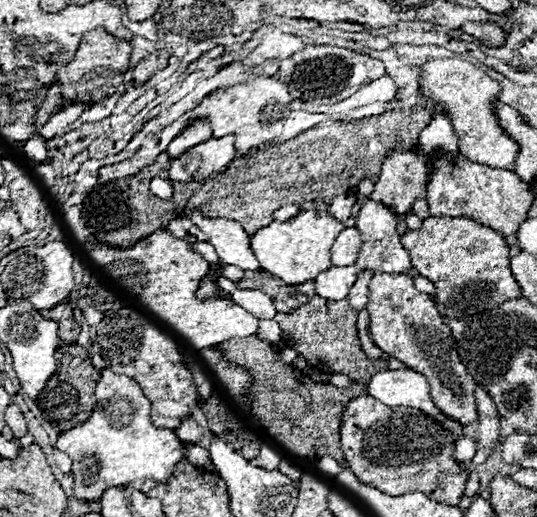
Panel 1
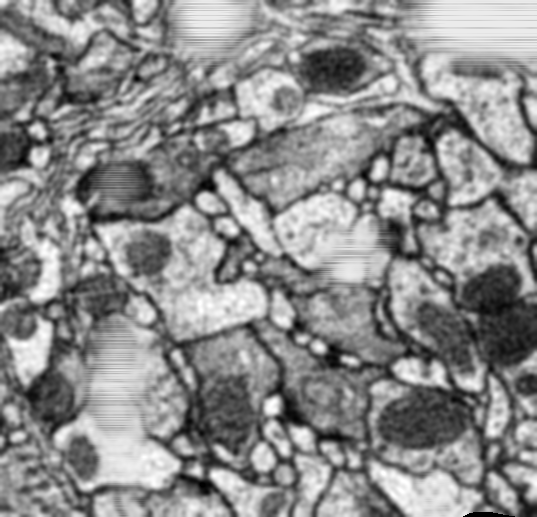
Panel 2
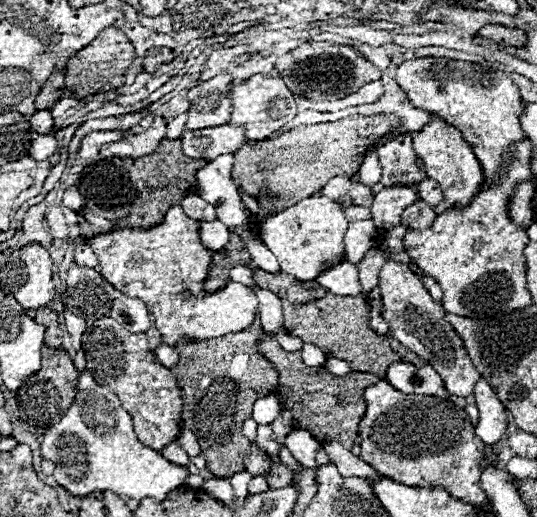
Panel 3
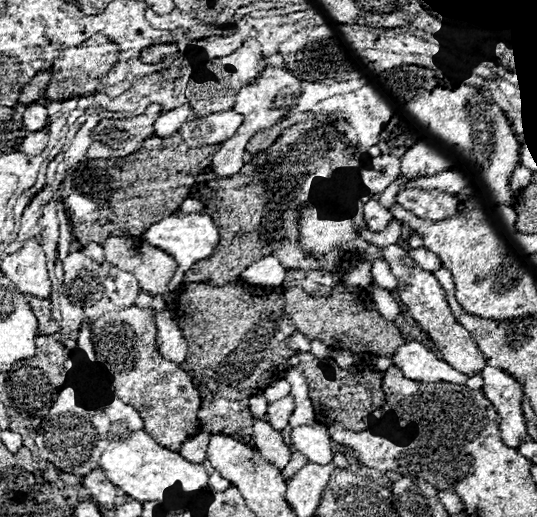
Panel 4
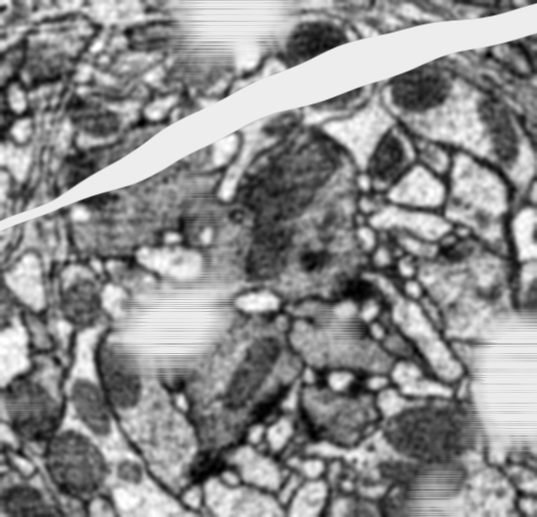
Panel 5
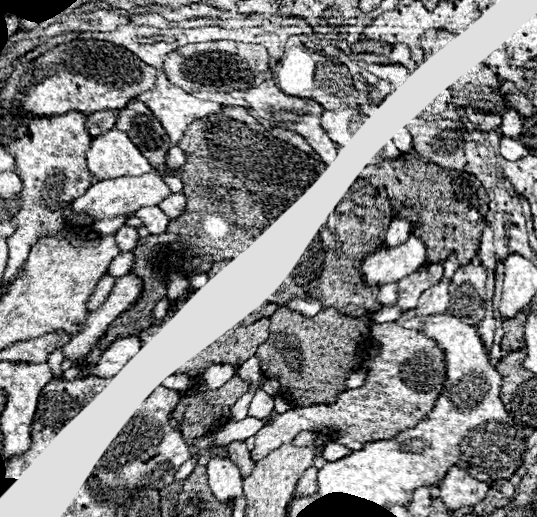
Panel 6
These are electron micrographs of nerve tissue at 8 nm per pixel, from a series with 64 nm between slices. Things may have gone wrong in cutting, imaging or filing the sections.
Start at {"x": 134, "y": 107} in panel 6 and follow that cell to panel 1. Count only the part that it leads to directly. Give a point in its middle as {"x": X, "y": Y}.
{"x": 404, "y": 178}

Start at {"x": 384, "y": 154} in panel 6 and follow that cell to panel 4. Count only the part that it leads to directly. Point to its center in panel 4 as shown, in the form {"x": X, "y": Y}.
{"x": 207, "y": 129}

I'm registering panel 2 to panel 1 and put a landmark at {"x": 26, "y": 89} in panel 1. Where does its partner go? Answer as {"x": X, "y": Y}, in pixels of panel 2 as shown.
{"x": 38, "y": 80}

